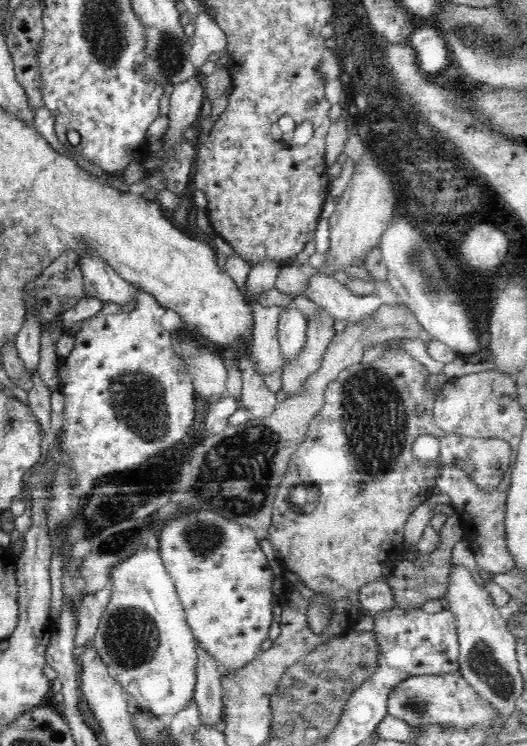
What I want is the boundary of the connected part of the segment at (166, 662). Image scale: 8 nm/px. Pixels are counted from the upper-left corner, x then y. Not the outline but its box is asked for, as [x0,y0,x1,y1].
[95,547,196,718]

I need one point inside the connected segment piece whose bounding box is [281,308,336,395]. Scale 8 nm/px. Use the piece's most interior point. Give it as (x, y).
(319, 333)

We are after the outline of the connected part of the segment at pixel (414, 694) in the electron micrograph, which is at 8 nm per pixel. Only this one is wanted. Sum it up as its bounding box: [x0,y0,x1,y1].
[388,674,500,728]

